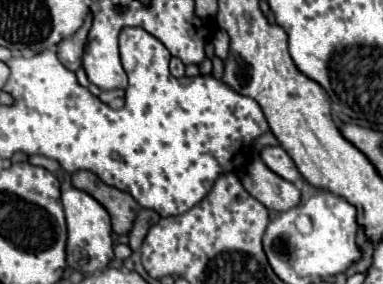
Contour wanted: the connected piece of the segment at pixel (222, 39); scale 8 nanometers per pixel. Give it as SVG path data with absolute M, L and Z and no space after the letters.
M218 31L216 37L214 37L214 53L220 57L220 59L226 59L228 55L228 33L226 31Z

